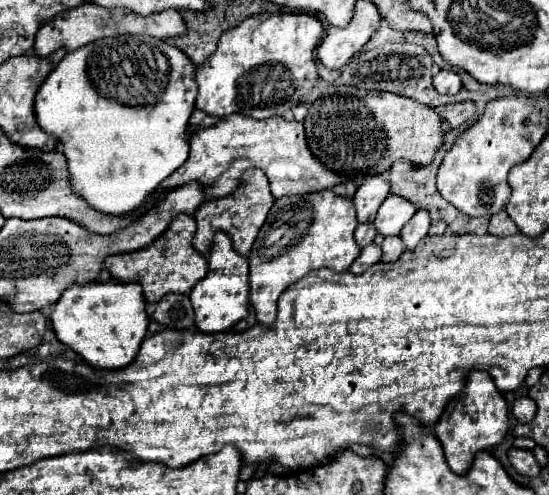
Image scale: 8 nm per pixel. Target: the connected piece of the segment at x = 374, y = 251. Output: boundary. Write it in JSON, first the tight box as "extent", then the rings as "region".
{"extent":[349,244,381,274],"region":[[[371,244],[371,246],[367,246],[367,248],[361,250],[361,254],[355,258],[355,262],[351,264],[349,270],[351,270],[353,274],[361,274],[361,272],[365,272],[369,266],[373,266],[375,262],[379,262],[379,258],[381,258],[381,246]]]}

